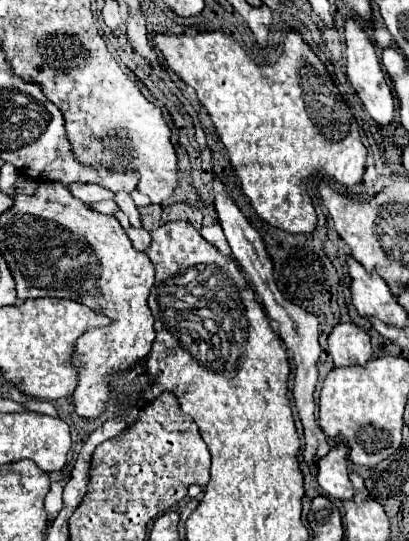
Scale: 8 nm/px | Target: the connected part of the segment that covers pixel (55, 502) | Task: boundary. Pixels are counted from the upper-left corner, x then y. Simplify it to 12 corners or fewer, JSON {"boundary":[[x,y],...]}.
{"boundary":[[67,468],[61,474],[65,480],[53,482],[45,508],[51,516],[57,516],[63,506],[63,486],[69,480]]}

